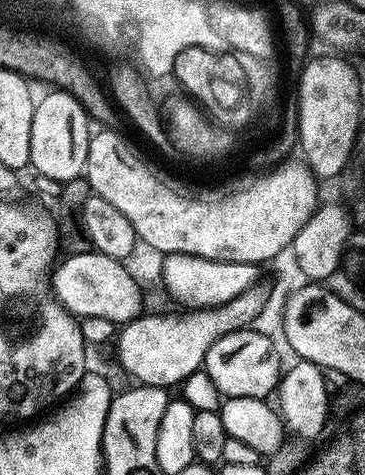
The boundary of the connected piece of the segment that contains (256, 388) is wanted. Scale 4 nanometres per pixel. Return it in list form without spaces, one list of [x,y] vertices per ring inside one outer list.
[[[256,328],[238,330],[232,334],[221,336],[209,348],[205,371],[220,395],[227,398],[253,397],[266,399],[276,393],[281,373],[279,371],[279,350],[271,343],[267,334],[262,334]]]

